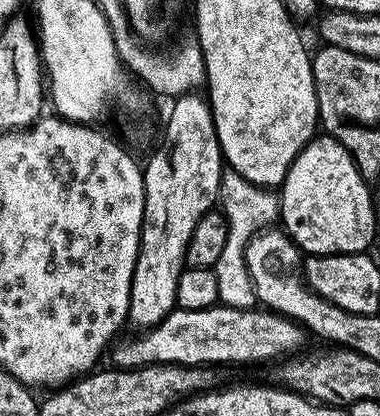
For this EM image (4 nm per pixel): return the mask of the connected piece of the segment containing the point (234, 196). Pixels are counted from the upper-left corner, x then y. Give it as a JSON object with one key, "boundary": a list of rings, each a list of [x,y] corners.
{"boundary":[[[223,170],[218,203],[228,225],[228,241],[224,241],[224,253],[220,253],[220,261],[216,261],[216,285],[220,288],[220,296],[247,295],[253,296],[254,286],[246,264],[246,250],[250,238],[257,231],[265,231],[267,227],[275,226],[280,219],[280,199],[271,188],[257,187],[252,181],[240,177],[240,173]]]}

